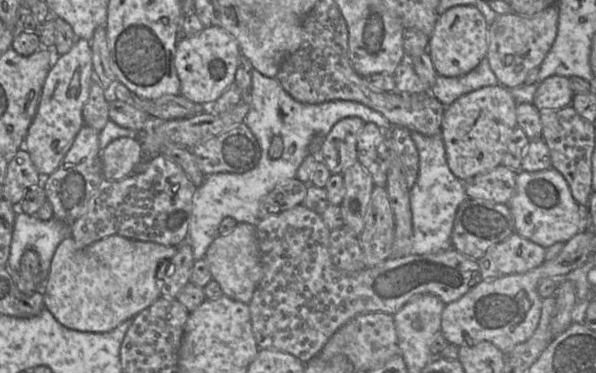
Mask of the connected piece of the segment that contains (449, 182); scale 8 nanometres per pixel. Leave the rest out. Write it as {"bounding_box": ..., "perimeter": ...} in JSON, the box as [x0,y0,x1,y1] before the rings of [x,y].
{"bounding_box":[410,131,468,255],"perimeter":[[[410,131],[419,155],[419,172],[410,188],[412,211],[412,242],[410,254],[423,255],[447,250],[452,247],[451,234],[459,205],[468,197],[464,183],[452,174],[446,159],[441,135],[426,136]]]}

